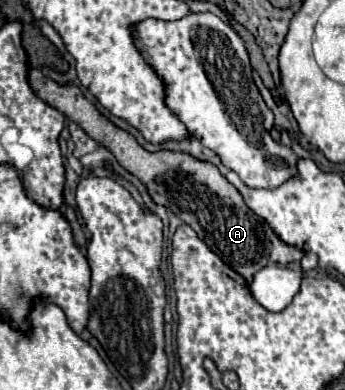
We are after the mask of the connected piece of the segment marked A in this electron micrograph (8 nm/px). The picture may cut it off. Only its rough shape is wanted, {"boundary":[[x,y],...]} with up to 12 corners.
{"boundary":[[29,70],[79,124],[247,282],[299,262],[211,162],[147,152],[79,86]]}

